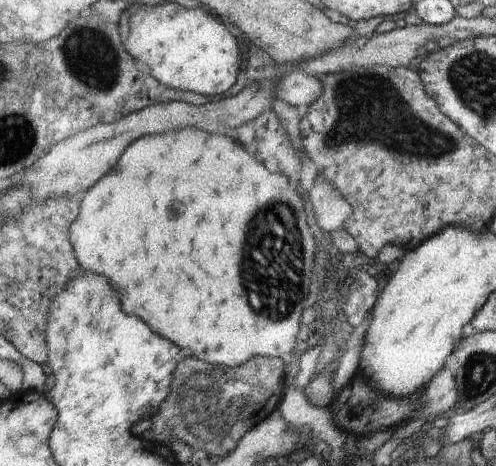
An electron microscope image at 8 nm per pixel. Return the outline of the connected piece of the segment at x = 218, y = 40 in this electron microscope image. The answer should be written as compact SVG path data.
M179 3L157 6L134 4L123 10L119 30L127 52L130 52L135 60L145 62L147 68L151 68L155 80L163 82L169 88L193 91L205 96L219 96L235 84L241 66L239 46L235 38L227 32L227 28L215 16L201 8L189 10Z

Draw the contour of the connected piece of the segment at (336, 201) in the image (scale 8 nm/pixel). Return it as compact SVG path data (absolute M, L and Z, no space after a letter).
M321 176L313 179L308 199L316 225L325 232L343 229L343 222L351 216L349 204L341 198L341 194L331 186L331 183L327 184Z

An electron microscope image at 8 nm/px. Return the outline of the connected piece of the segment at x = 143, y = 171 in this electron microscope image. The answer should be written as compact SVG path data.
M199 128L171 130L165 134L152 134L136 140L125 150L117 166L81 197L79 218L71 226L70 232L77 262L83 272L99 272L113 278L115 282L111 284L119 288L119 294L123 296L125 312L143 316L143 320L147 320L155 328L155 332L163 332L163 336L167 336L169 340L175 340L175 344L179 344L181 348L191 348L191 352L203 362L237 367L252 358L273 357L281 359L283 364L289 364L291 354L295 352L294 346L297 342L301 311L310 300L310 296L309 298L305 296L307 296L307 286L313 274L315 242L311 238L312 230L305 223L305 213L299 192L291 188L285 176L271 174L261 164L255 156L247 154L242 145L231 140L227 135L205 132Z

